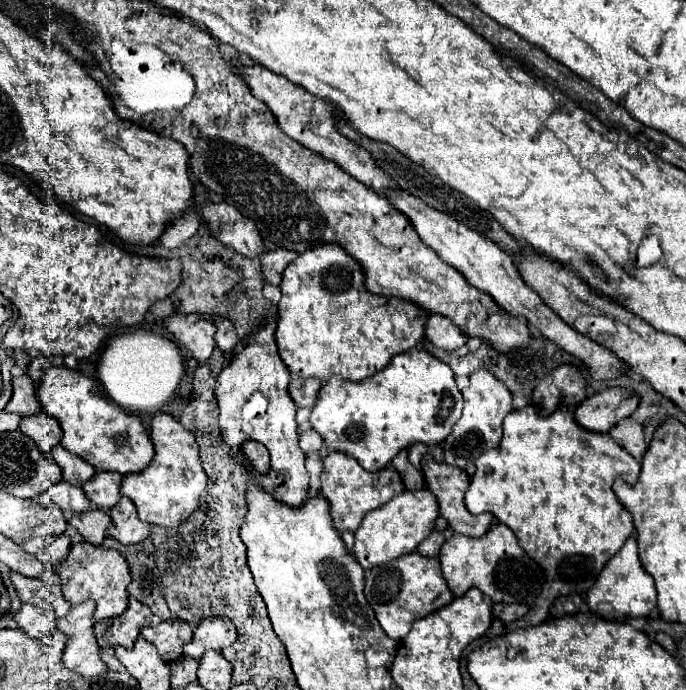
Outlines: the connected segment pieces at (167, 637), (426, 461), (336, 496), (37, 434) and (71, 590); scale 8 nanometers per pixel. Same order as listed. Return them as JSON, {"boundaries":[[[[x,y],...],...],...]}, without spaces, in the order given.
{"boundaries":[[[[160,622],[156,626],[148,626],[140,632],[140,636],[152,642],[164,662],[174,662],[182,656],[182,646],[192,640],[192,628],[186,622]]],[[[426,454],[422,458],[422,474],[424,474],[424,480],[426,480],[426,486],[428,490],[436,496],[438,500],[438,506],[440,506],[440,516],[444,516],[448,520],[448,526],[458,532],[458,534],[464,534],[464,536],[470,536],[470,538],[480,538],[484,536],[488,530],[490,530],[490,524],[492,524],[492,514],[478,514],[478,516],[472,516],[466,506],[464,506],[464,492],[468,490],[470,486],[470,480],[468,480],[468,474],[460,468],[452,468],[448,464],[438,464],[434,462],[432,454]]],[[[330,452],[330,454],[324,458],[324,468],[322,468],[320,480],[322,480],[320,492],[322,492],[322,496],[328,500],[330,516],[332,516],[332,520],[334,520],[336,530],[340,530],[340,532],[342,532],[342,530],[354,532],[354,530],[360,526],[362,518],[364,518],[370,510],[374,510],[374,508],[386,504],[386,502],[388,502],[390,498],[394,498],[396,494],[404,492],[404,482],[402,482],[400,474],[398,474],[394,468],[388,466],[388,468],[384,468],[384,470],[372,474],[372,472],[364,470],[354,458],[346,456],[346,454],[340,454],[340,452]]],[[[38,412],[22,418],[20,430],[26,436],[30,436],[46,454],[50,454],[52,448],[60,444],[60,424],[54,416],[48,416],[46,412]]],[[[88,542],[72,544],[70,554],[60,564],[58,572],[60,572],[60,580],[62,580],[64,598],[72,606],[76,606],[80,602],[86,602],[86,600],[96,602],[94,620],[120,616],[126,610],[126,604],[128,604],[126,588],[128,588],[132,578],[128,576],[128,564],[126,564],[126,560],[124,560],[124,556],[120,552],[104,548],[104,546],[92,546]]]]}

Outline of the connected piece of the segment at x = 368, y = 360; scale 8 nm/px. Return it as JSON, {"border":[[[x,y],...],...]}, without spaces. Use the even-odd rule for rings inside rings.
{"border":[[[316,246],[296,256],[292,264],[282,272],[282,298],[278,300],[278,328],[276,328],[276,344],[278,354],[292,376],[298,378],[318,378],[326,382],[330,376],[342,376],[346,380],[364,380],[390,364],[396,354],[402,354],[418,344],[424,336],[424,320],[428,314],[400,298],[384,298],[372,296],[362,282],[360,266],[356,260],[336,246]]]}

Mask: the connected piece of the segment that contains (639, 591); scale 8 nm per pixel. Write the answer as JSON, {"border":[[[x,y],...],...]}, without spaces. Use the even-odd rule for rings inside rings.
{"border":[[[628,538],[624,548],[612,556],[612,560],[600,572],[600,582],[596,588],[588,590],[588,604],[594,614],[608,618],[608,620],[628,620],[628,618],[642,618],[648,616],[656,608],[656,588],[654,578],[642,568],[638,560],[638,546],[634,538]]]}

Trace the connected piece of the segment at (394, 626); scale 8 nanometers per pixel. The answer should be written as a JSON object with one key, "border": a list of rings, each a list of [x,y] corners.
{"border":[[[418,552],[400,556],[400,560],[392,560],[392,564],[382,564],[380,568],[368,570],[364,594],[374,608],[382,630],[392,640],[402,640],[418,618],[436,612],[454,598],[446,586],[446,580],[442,578],[438,558],[426,558]]]}

